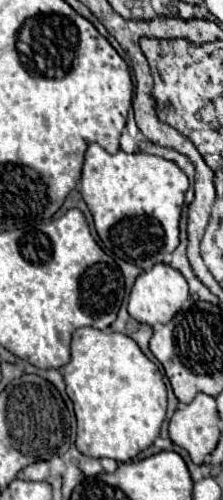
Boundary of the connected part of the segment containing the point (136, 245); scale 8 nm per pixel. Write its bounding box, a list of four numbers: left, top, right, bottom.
[80,143,188,269]

